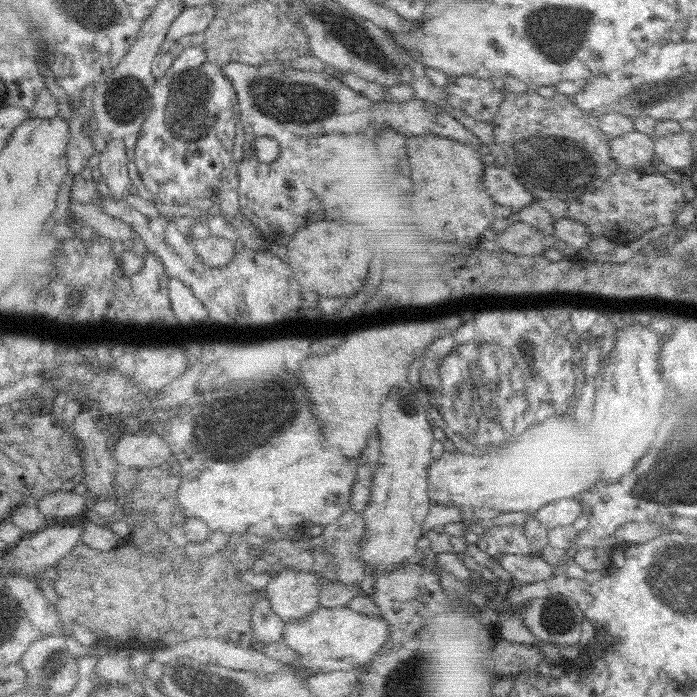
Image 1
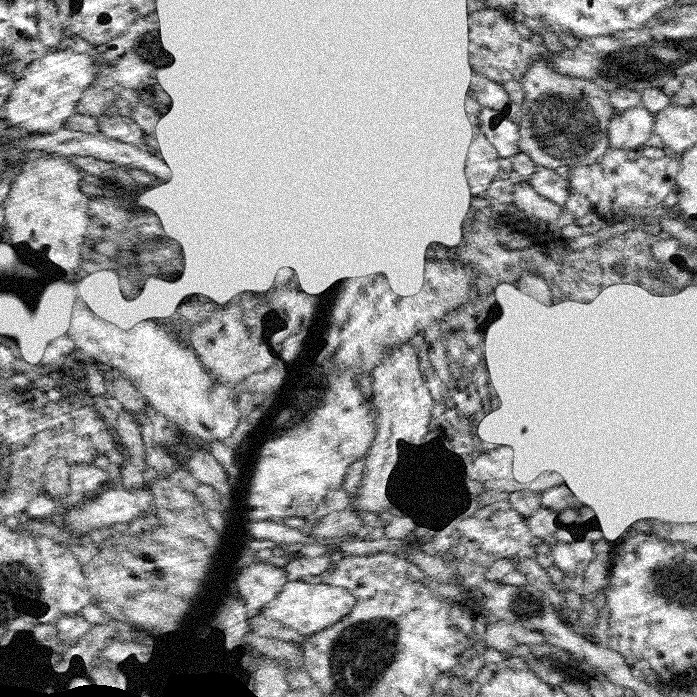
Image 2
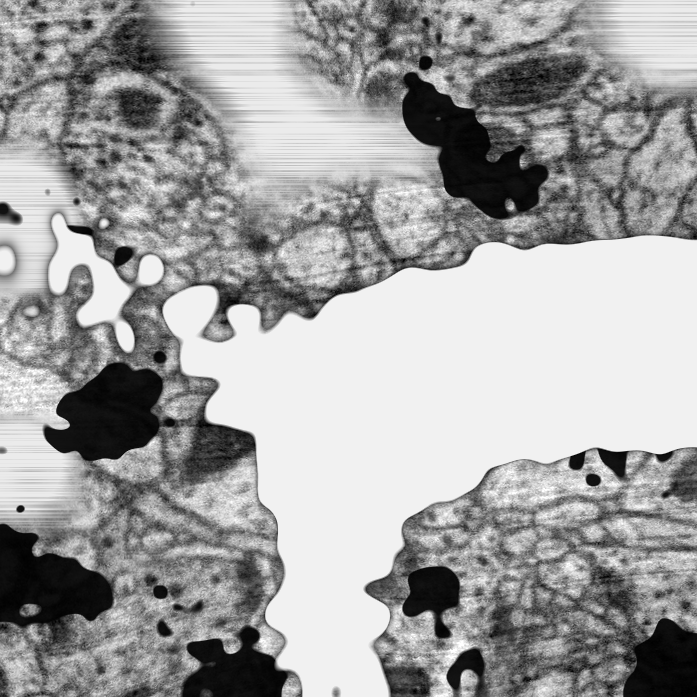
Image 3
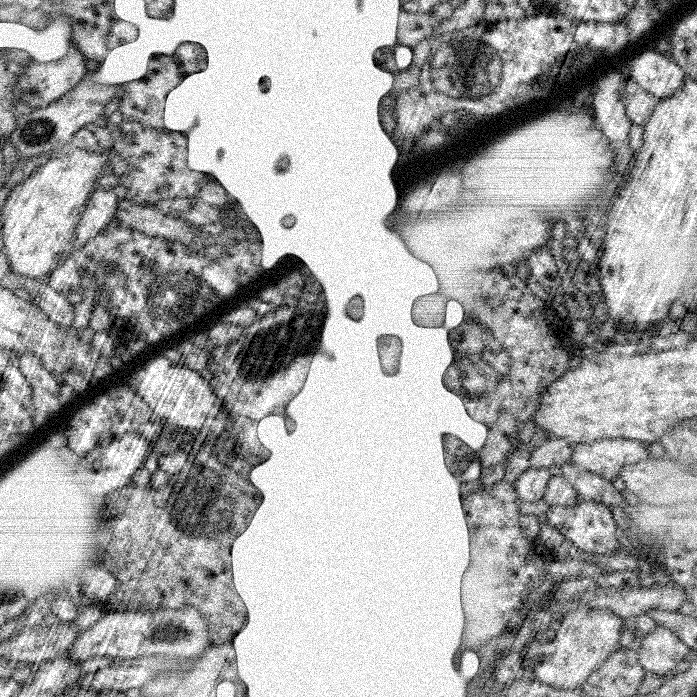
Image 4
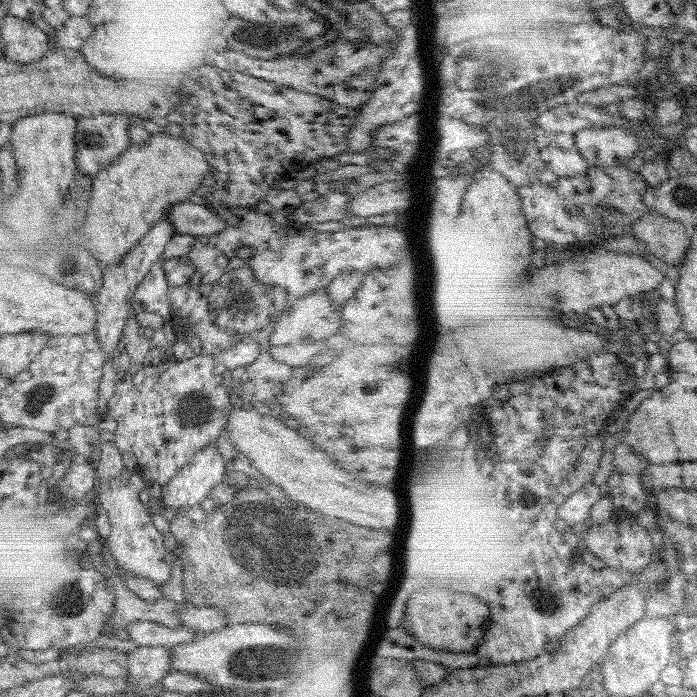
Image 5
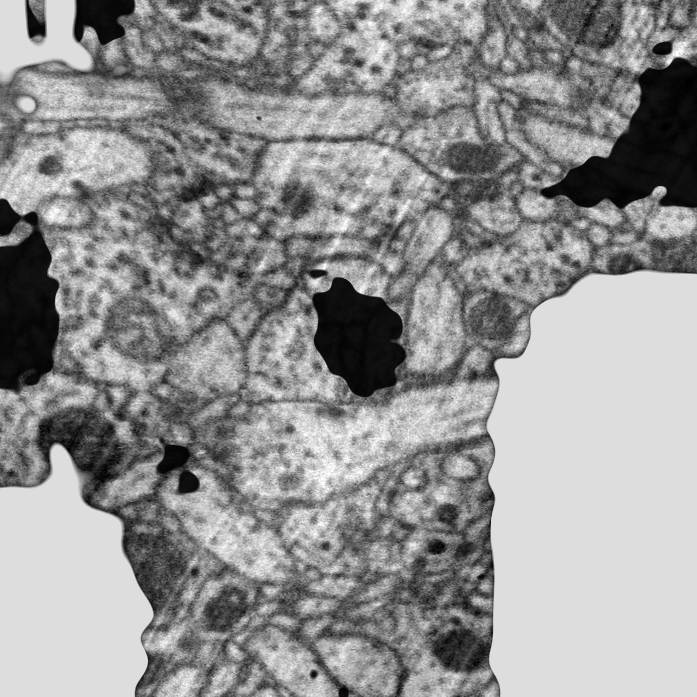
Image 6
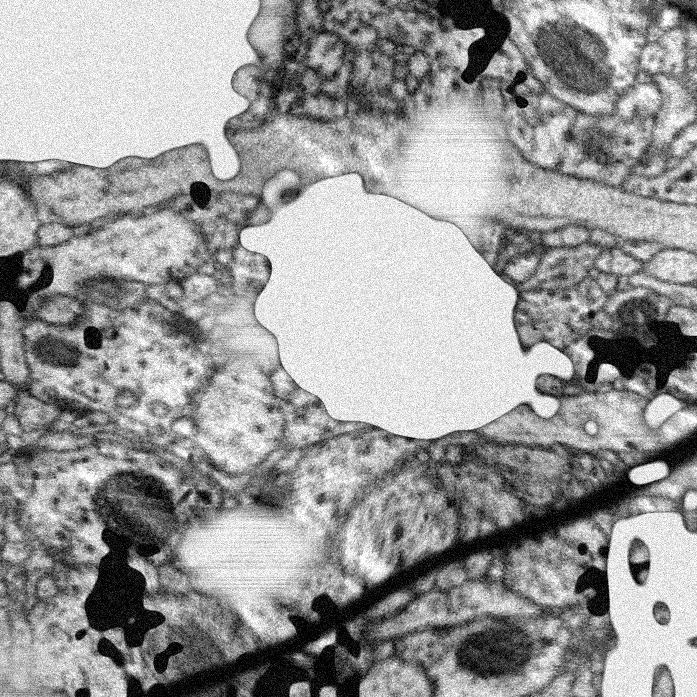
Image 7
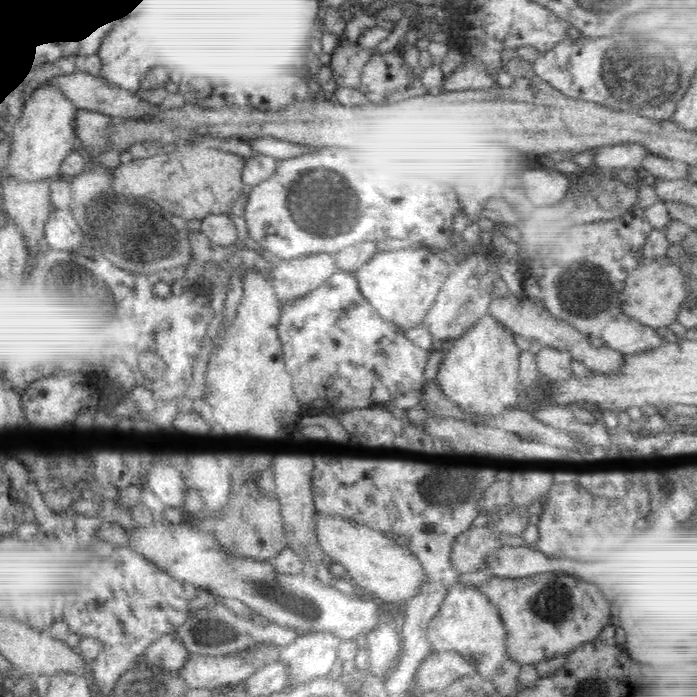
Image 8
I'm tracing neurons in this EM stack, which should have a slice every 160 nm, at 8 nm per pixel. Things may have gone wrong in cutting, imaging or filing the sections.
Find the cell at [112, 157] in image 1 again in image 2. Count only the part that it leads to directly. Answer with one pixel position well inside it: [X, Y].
[149, 117]

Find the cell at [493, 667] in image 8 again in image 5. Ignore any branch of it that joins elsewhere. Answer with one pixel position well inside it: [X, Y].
[444, 621]

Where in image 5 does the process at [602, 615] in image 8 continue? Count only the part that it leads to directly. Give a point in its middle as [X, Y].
[535, 590]

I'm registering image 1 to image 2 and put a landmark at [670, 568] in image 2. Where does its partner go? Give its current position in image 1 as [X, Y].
[681, 566]

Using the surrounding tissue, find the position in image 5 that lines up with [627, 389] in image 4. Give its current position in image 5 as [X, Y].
[687, 419]

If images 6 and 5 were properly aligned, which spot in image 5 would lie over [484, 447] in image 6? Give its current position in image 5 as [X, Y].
[574, 378]

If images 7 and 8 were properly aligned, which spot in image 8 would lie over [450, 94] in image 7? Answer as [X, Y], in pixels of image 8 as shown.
[471, 71]

